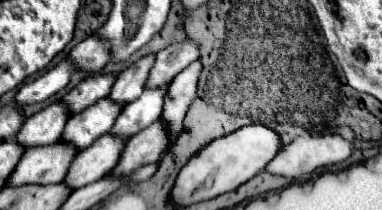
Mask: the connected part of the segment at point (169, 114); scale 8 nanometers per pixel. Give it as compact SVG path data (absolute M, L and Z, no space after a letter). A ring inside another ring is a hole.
M196 60L188 68L184 68L170 84L170 92L164 100L164 112L162 118L170 124L170 132L176 136L182 130L184 114L190 108L190 102L196 98L198 90L198 78L200 78L202 62Z

